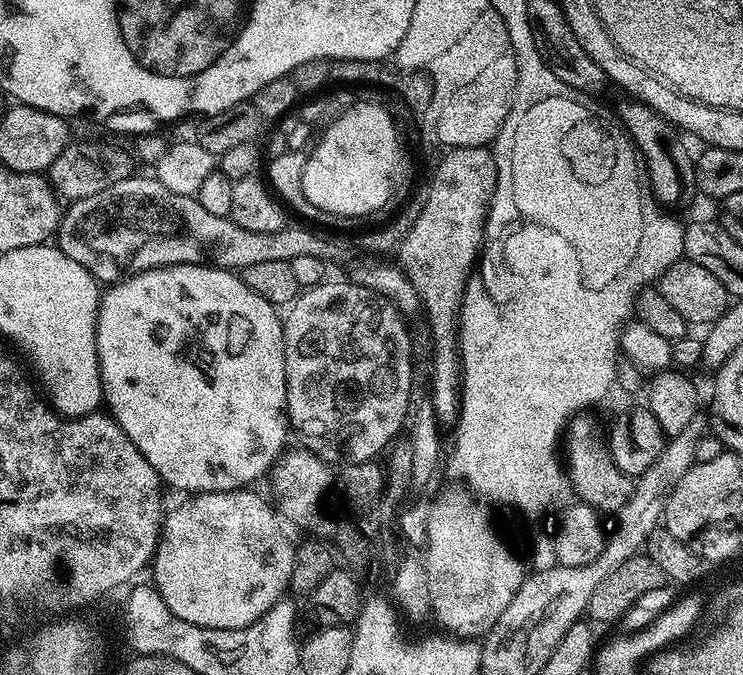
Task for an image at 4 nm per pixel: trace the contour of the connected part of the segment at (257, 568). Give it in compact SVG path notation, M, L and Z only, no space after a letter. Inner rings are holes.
M235 488L233 492L202 492L185 499L188 500L185 504L178 505L169 516L167 513L163 517L160 541L152 560L152 571L154 570L152 580L160 596L170 606L171 612L183 621L206 629L242 629L264 616L287 593L292 581L293 568L296 565L297 541L294 542L289 525L285 523L277 509L271 503L268 505L258 493L252 491L256 490Z

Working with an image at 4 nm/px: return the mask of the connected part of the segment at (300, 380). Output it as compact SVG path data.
M351 279L332 280L321 282L301 291L300 295L292 301L283 317L284 325L284 353L286 354L286 402L288 403L288 423L304 435L303 443L306 448L316 453L324 461L332 466L343 466L354 462L366 462L376 460L379 452L401 434L407 419L407 404L410 398L410 374L411 374L411 340L409 325L405 317L400 315L398 309L386 298L366 290L366 286L358 286Z

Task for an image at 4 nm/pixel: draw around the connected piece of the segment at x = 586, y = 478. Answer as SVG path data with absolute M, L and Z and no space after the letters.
M577 414L572 417L566 428L566 439L562 448L563 451L564 448L568 451L566 480L570 488L580 495L577 497L601 514L619 513L620 507L630 498L634 480L618 467L602 432L600 436L599 426L588 417L588 414Z

